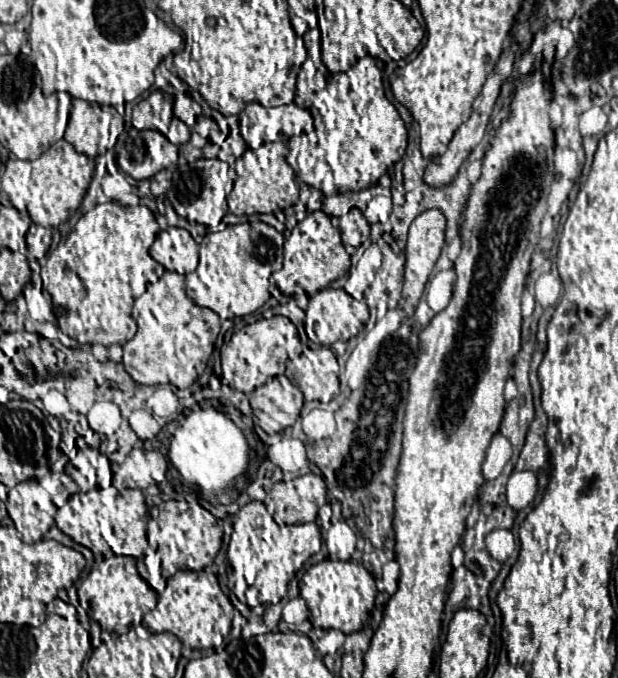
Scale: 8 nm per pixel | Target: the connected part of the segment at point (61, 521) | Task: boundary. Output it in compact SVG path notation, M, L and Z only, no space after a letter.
M64 505L64 507L58 509L58 513L56 513L56 525L58 525L58 529L60 529L62 533L66 533L66 535L68 535L70 539L74 539L76 543L80 543L80 545L84 545L84 547L88 547L88 549L94 549L94 545L90 543L86 531L82 529L82 525L80 525L80 521L78 521L78 517L74 515L74 511L72 511L70 505Z

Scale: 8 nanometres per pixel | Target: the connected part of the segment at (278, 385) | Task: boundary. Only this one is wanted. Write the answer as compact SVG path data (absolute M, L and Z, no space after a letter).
M279 375L268 385L255 389L249 401L257 424L270 435L270 432L280 432L297 421L304 396L285 375Z

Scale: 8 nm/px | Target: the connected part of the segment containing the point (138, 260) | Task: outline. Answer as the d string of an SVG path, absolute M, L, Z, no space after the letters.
M108 201L96 205L78 219L74 231L48 255L41 269L43 288L52 295L58 325L68 337L76 339L82 345L102 343L106 347L114 343L124 345L134 337L136 321L132 319L132 303L146 291L149 283L157 282L165 271L165 268L152 259L149 253L156 235L158 235L156 219L152 211L144 205L122 207L116 201Z

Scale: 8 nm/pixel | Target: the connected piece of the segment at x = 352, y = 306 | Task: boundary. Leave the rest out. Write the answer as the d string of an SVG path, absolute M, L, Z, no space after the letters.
M322 289L320 293L310 297L310 305L306 309L306 325L312 327L308 331L314 331L316 339L326 347L330 347L336 341L350 341L364 329L366 321L368 321L366 303L356 301L344 289Z

